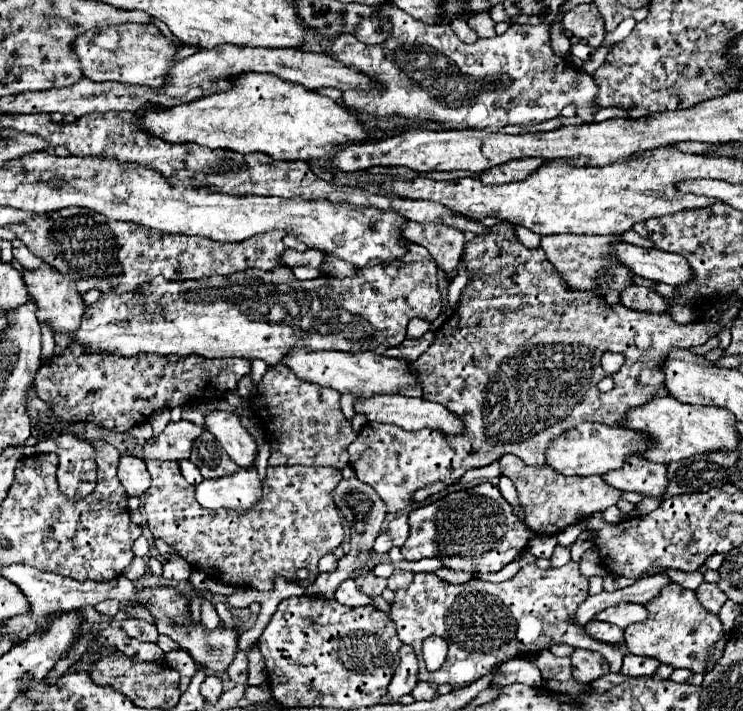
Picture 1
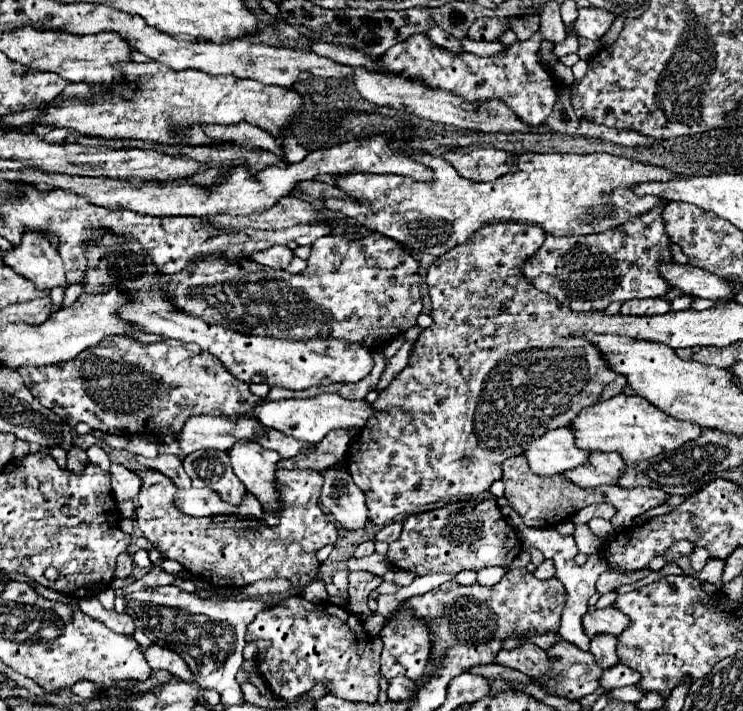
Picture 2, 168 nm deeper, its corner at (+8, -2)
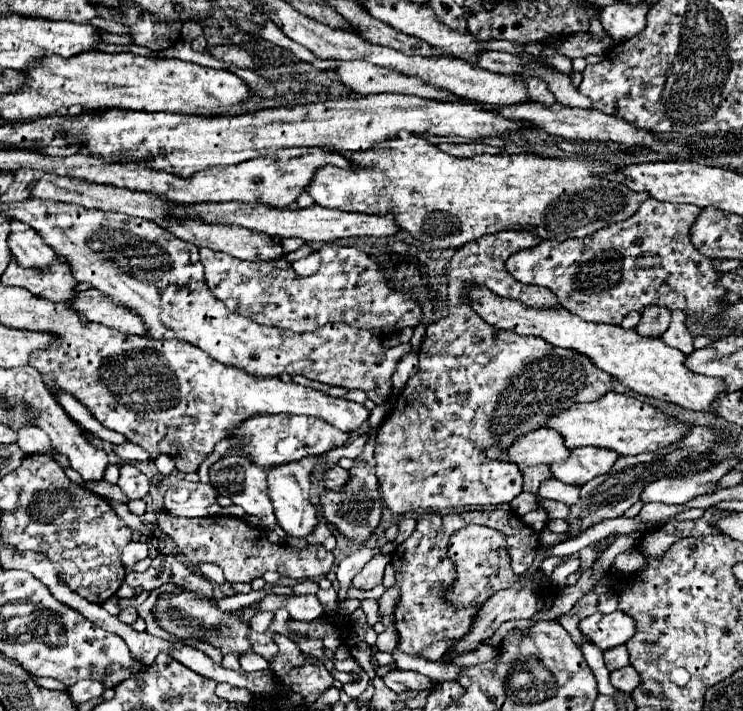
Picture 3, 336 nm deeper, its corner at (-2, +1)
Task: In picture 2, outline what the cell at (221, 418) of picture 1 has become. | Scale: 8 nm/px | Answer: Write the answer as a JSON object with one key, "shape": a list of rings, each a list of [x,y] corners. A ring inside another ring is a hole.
{"shape":[[[238,442],[230,452],[236,476],[254,494],[266,512],[280,512],[280,492],[276,492],[276,470],[280,454],[256,442]]]}

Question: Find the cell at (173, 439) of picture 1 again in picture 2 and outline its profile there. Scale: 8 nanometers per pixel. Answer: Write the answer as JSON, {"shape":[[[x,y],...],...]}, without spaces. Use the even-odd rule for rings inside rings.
{"shape":[[[196,416],[190,418],[178,438],[184,454],[192,454],[202,448],[214,448],[226,452],[236,440],[258,440],[266,428],[256,418],[228,420],[226,416]]]}

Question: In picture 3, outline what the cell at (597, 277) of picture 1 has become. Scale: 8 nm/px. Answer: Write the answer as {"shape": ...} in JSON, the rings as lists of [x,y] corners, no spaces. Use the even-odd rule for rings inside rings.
{"shape":[[[650,197],[640,205],[640,209],[628,221],[610,225],[582,239],[566,239],[566,241],[546,239],[534,249],[524,249],[514,253],[506,261],[506,269],[514,279],[522,283],[548,287],[558,295],[558,301],[564,309],[592,323],[618,325],[626,313],[642,311],[642,307],[646,305],[682,309],[686,311],[688,317],[690,313],[702,313],[702,309],[718,309],[718,305],[724,303],[726,291],[716,285],[718,273],[710,265],[712,259],[702,257],[690,241],[688,229],[694,223],[694,217],[698,217],[698,213],[700,209],[694,205],[668,203]]]}

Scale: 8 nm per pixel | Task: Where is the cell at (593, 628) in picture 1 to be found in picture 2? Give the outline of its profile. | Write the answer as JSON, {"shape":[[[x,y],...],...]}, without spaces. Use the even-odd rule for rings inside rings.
{"shape":[[[594,636],[592,642],[590,642],[590,652],[596,660],[596,664],[606,670],[606,668],[612,668],[616,666],[618,662],[618,656],[616,656],[616,638],[614,636]]]}

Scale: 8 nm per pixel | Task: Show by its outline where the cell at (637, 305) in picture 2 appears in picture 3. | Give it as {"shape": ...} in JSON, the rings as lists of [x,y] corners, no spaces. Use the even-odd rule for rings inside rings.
{"shape":[[[648,305],[642,309],[642,319],[636,327],[636,331],[640,335],[648,335],[648,337],[660,337],[670,323],[670,309],[668,307],[660,307],[660,305]]]}

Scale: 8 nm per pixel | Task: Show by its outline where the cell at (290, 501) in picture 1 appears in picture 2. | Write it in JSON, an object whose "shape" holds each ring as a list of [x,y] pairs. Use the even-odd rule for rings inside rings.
{"shape":[[[278,470],[276,484],[282,494],[280,524],[270,528],[264,520],[228,518],[218,526],[218,518],[194,518],[182,514],[172,498],[178,492],[174,482],[160,472],[146,472],[136,504],[136,522],[142,534],[170,560],[176,560],[194,578],[216,588],[242,588],[266,578],[286,578],[292,586],[310,584],[320,562],[316,552],[336,542],[336,526],[318,506],[322,476],[316,470]]]}

